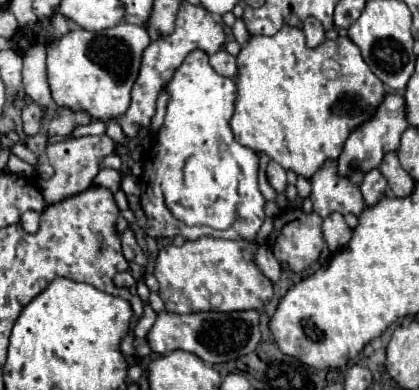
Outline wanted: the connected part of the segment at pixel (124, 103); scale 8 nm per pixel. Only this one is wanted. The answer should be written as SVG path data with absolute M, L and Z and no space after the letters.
M120 22L102 32L76 28L50 42L46 46L46 66L54 102L58 106L68 106L70 110L84 110L92 114L94 120L110 122L122 116L130 106L130 90L148 44L148 32L142 26L128 22Z

